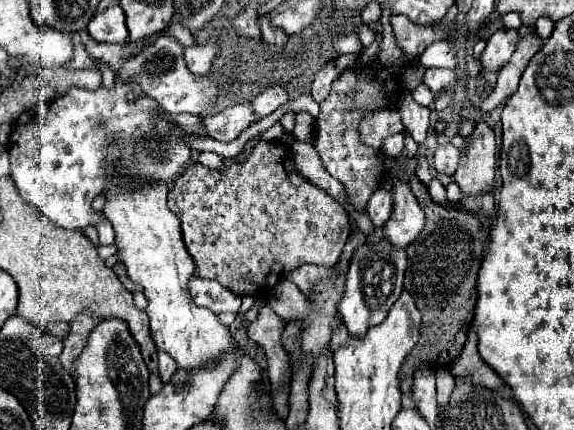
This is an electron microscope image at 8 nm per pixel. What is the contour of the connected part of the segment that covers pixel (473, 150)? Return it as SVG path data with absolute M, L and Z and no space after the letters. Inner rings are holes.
M477 123L475 131L465 137L465 147L461 149L459 169L455 181L465 195L477 195L491 191L495 185L495 157L497 143L495 133L487 123Z

